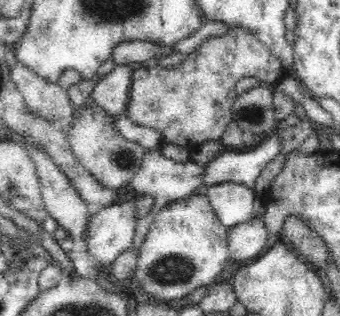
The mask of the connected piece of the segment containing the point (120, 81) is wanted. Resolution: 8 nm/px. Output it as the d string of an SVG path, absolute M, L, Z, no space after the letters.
M137 62L116 65L109 74L96 83L89 98L111 115L129 117L131 73L134 72L135 67L139 67Z

